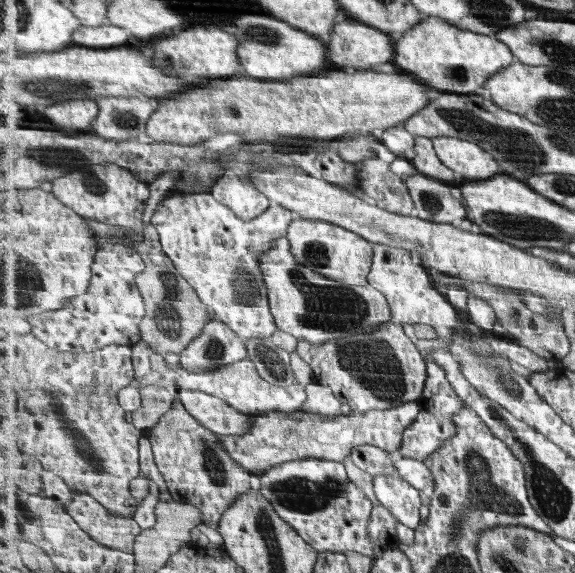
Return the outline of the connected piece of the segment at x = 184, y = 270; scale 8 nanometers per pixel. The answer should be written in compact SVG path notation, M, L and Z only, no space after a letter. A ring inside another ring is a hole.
M208 191L202 193L179 192L178 195L167 197L162 202L162 205L154 210L150 221L159 231L161 244L163 245L163 250L166 252L166 255L169 255L170 259L173 259L178 271L193 285L193 288L198 292L198 295L201 296L201 300L212 311L214 318L218 321L221 321L222 323L228 324L246 342L252 338L270 339L272 338L273 333L278 329L276 319L274 317L273 311L271 310L268 288L265 282L265 275L263 269L261 268L261 261L259 260L259 257L261 257L263 253L273 249L273 243L277 241L277 239L287 235L290 224L295 220L296 217L297 215L294 213L294 211L285 208L279 203L271 202L271 206L268 210L266 210L266 215L260 215L258 219L238 219L232 209L230 209L226 204L219 202L215 197L212 197Z

